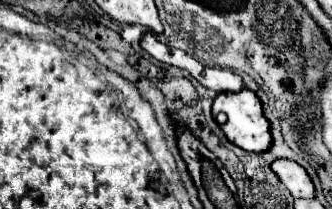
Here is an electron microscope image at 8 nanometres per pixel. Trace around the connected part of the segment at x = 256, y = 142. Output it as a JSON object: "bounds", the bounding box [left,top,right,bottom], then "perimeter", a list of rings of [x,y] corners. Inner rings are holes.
{"bounds":[212,91,272,153],"perimeter":[[[252,91],[222,93],[214,99],[212,111],[214,115],[226,115],[226,123],[220,123],[220,127],[236,147],[250,153],[264,153],[272,147],[270,121],[264,115],[260,99]]]}

